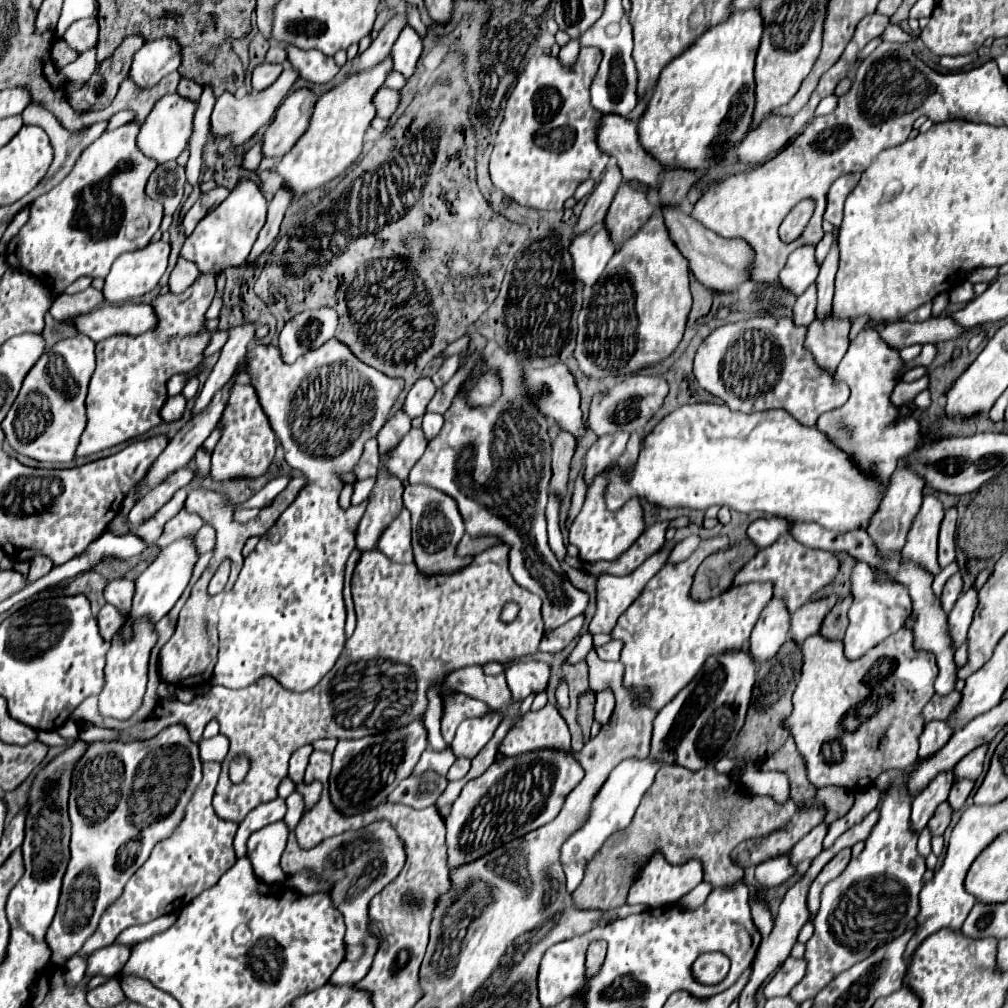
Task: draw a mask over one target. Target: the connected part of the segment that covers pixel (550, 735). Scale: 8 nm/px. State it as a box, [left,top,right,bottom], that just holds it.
[497,703,571,757]

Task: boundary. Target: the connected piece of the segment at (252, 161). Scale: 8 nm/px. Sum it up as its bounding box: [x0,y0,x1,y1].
[241,145,263,171]

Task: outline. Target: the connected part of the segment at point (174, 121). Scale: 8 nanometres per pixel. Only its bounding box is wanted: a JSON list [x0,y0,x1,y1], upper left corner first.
[139,93,197,163]

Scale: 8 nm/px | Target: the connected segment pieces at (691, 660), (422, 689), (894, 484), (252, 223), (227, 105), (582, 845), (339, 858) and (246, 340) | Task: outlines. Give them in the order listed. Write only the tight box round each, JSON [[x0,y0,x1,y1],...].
[[611,535,773,709],[119,545,543,823],[867,459,925,553],[181,181,267,275],[211,67,299,145],[561,757,661,893],[281,793,406,985],[193,323,257,413]]

